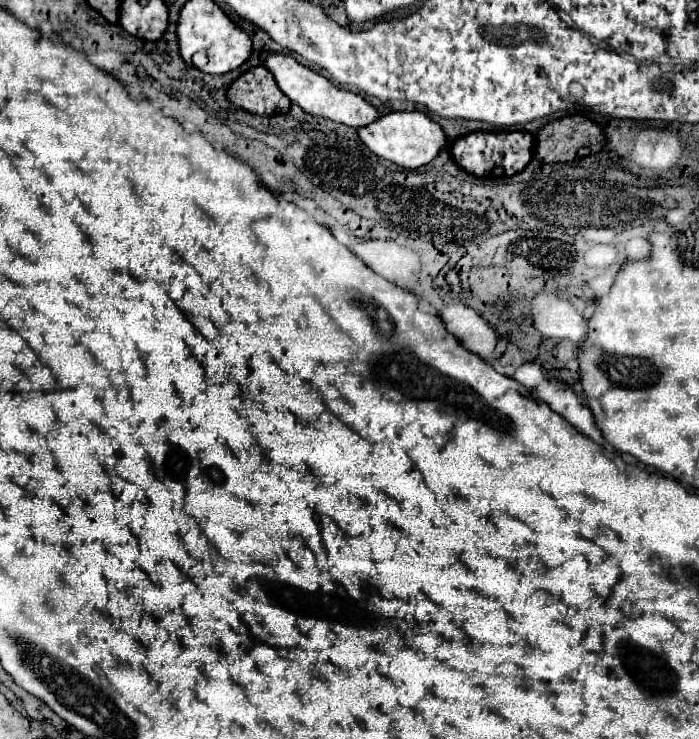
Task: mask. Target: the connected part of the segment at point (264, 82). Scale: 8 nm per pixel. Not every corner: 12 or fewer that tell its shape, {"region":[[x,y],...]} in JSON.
{"region":[[258,65],[226,91],[252,115],[286,113],[290,99]]}

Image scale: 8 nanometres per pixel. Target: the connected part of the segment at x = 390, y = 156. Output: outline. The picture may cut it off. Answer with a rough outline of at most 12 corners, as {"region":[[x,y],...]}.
{"region":[[392,111],[356,129],[404,169],[430,163],[444,131],[420,111]]}

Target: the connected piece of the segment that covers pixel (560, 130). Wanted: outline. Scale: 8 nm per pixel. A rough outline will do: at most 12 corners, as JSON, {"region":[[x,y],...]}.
{"region":[[566,115],[536,133],[544,163],[596,155],[604,133],[582,115]]}

